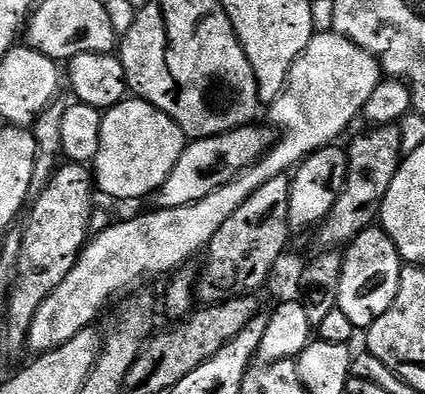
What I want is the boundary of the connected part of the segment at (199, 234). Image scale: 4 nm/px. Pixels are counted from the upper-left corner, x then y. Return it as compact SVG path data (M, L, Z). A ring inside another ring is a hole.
M315 32L308 47L294 60L290 68L290 74L286 80L286 86L282 94L268 106L270 113L269 124L282 134L277 134L276 140L266 151L266 156L259 157L253 165L247 167L243 173L238 173L227 185L221 185L219 189L213 189L204 199L200 199L191 205L176 207L175 209L155 208L154 213L142 213L139 217L130 217L127 221L116 220L110 223L102 232L95 232L86 242L86 246L78 254L78 262L68 271L59 287L52 291L52 295L45 299L37 311L31 316L30 327L26 329L26 344L33 350L33 354L47 353L54 350L68 339L76 339L80 331L91 328L94 321L102 313L102 308L113 299L117 293L125 291L129 285L134 285L145 273L166 273L170 275L179 267L187 264L186 260L196 253L201 254L209 246L211 239L224 227L224 223L252 195L252 191L260 191L268 179L276 179L289 174L291 170L302 164L311 153L322 149L326 145L333 145L339 139L338 136L353 123L359 120L362 108L368 103L372 91L384 79L382 66L368 51L364 51L356 43L352 43L344 35L336 32Z

